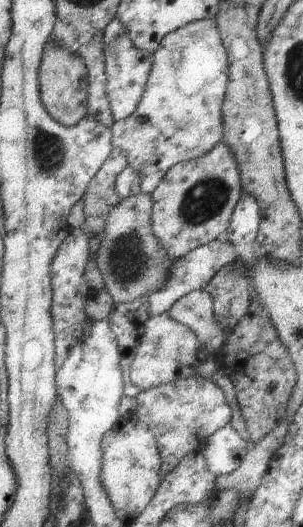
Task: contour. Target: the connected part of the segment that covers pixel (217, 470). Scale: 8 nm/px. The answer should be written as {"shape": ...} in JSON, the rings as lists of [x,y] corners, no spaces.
{"shape":[[[230,424],[209,437],[209,443],[202,450],[206,465],[217,477],[236,471],[246,457],[249,443],[246,443]]]}

